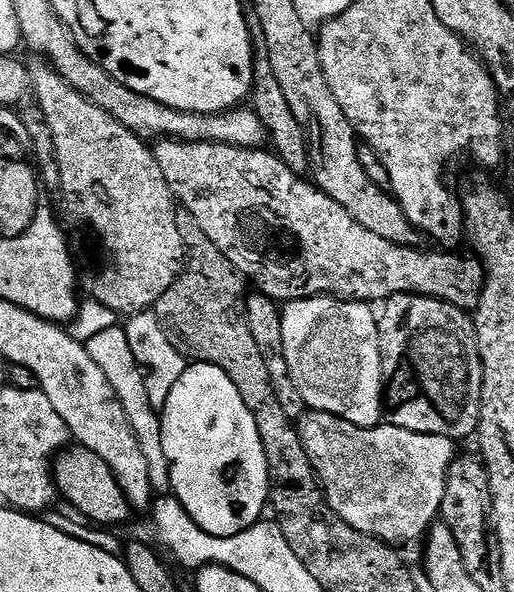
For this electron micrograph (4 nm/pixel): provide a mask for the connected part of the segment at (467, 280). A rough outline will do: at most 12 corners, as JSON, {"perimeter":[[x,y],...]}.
{"perimeter":[[160,139],[260,292],[479,308],[478,258],[369,233],[267,149]]}

